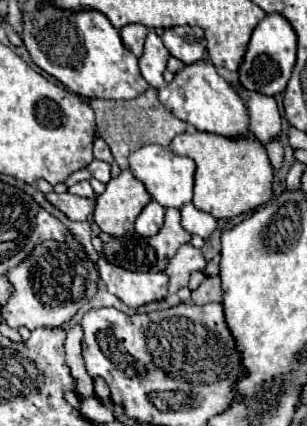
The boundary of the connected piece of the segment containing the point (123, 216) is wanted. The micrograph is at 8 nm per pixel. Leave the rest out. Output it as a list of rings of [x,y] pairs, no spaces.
[[[125,169],[119,177],[111,179],[105,193],[97,197],[97,215],[93,213],[93,219],[97,219],[103,233],[125,235],[149,201],[151,195],[145,185],[131,173],[131,169]]]

